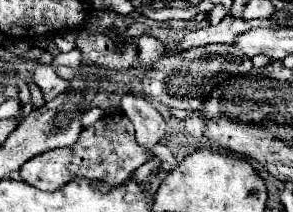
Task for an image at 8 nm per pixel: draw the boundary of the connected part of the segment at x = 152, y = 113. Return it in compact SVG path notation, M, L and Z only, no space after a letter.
M127 91L121 97L121 111L133 121L135 125L135 139L137 143L147 149L149 159L155 157L153 147L165 137L167 125L163 115L145 99L135 95L133 91Z

